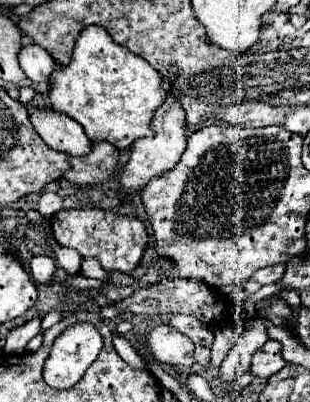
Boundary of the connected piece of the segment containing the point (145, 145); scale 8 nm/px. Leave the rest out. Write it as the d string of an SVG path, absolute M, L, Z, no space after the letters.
M169 64L169 68L165 70L165 102L157 108L153 122L151 122L151 130L155 134L153 134L153 138L139 138L139 140L133 142L131 158L125 164L123 174L119 176L127 194L141 190L145 186L145 182L149 182L149 178L155 178L157 174L171 170L185 152L185 146L187 146L187 116L185 116L185 110L181 106L181 98L177 94L177 86L175 86L177 78L179 78L177 66Z

